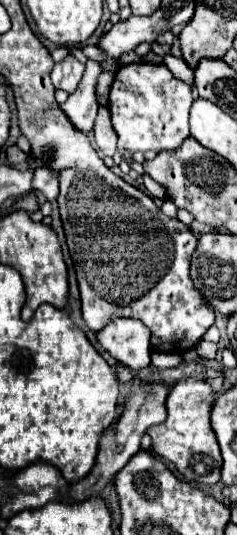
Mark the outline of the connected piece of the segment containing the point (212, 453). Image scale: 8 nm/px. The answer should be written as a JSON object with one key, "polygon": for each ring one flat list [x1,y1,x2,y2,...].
{"polygon":[[183,379,171,385,167,395,167,419,163,425,153,425,147,435,153,441,153,453,171,461,187,481,195,485,215,485,221,473,221,453,217,437,209,423,209,411,213,405,213,389,207,381]]}

